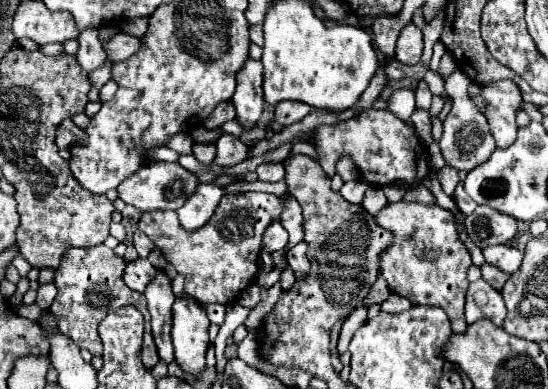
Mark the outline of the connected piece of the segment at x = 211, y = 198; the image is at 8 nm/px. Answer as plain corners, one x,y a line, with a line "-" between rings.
212,183
198,185
196,193
192,197
188,197
184,207
180,207
176,211
178,219
180,219
180,225
186,231
196,231
202,225
206,225
206,221
210,221
210,217
214,215
222,195
224,195
222,189
212,185

